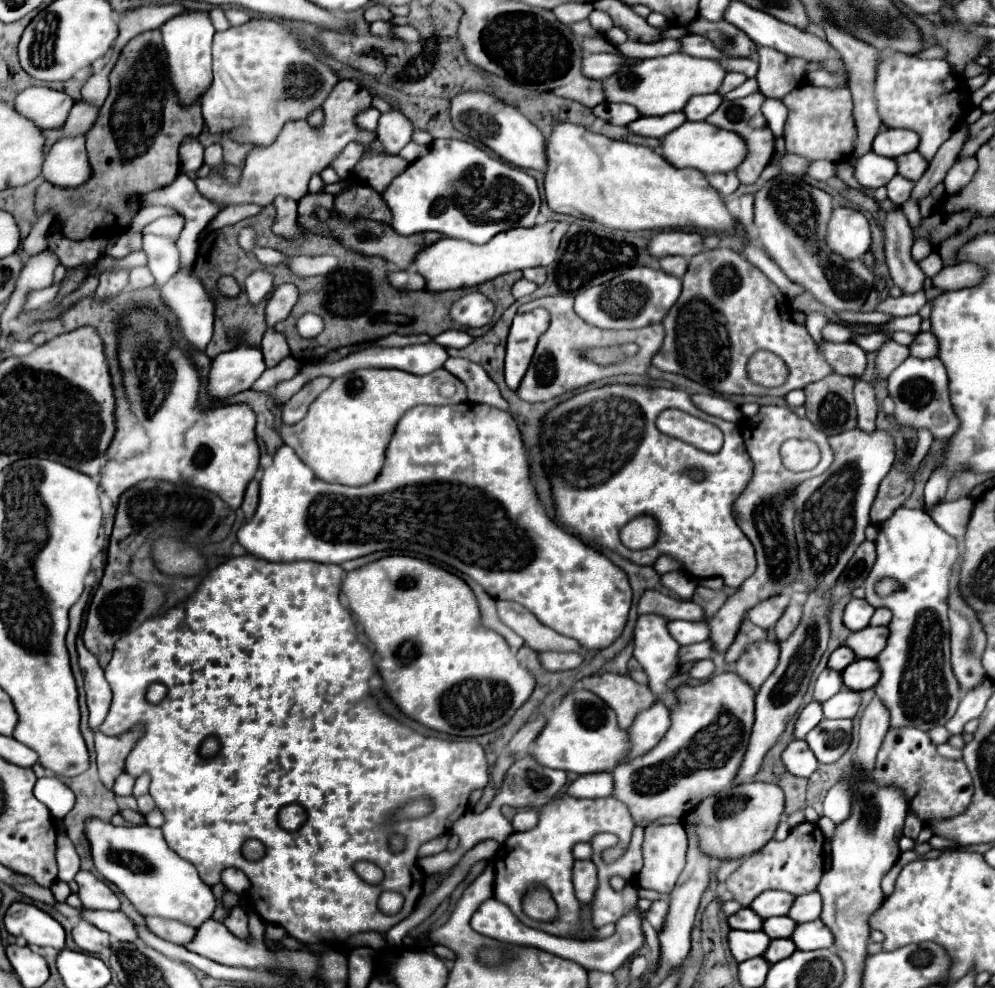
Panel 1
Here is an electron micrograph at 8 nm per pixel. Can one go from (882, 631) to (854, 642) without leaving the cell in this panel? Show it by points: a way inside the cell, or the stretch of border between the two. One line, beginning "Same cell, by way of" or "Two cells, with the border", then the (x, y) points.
Same cell, by way of (872, 634)

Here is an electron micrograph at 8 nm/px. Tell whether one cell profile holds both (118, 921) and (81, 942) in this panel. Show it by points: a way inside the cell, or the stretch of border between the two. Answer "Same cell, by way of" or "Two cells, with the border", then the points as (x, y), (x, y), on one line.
Two cells, with the border (79, 920), (85, 920), (86, 922), (88, 922), (88, 924), (91, 924), (93, 927), (99, 928), (101, 931), (107, 932), (112, 940)

